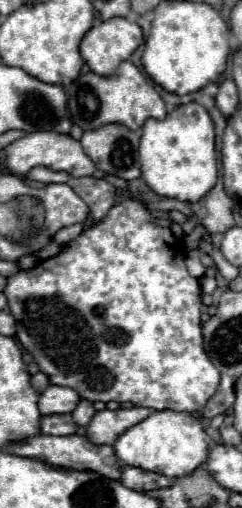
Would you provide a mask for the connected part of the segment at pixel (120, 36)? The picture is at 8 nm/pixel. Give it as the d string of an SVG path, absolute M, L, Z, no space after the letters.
M114 17L94 25L80 43L84 63L96 75L114 75L116 67L126 61L142 43L142 29L126 17Z

